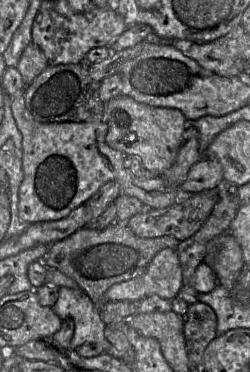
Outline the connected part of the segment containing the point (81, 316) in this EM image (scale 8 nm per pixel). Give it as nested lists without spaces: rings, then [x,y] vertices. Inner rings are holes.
[[[61,287],[57,291],[52,311],[64,319],[71,319],[74,331],[68,348],[75,349],[79,345],[92,343],[97,345],[102,353],[107,353],[109,344],[104,337],[105,323],[102,321],[98,307],[79,288]]]

